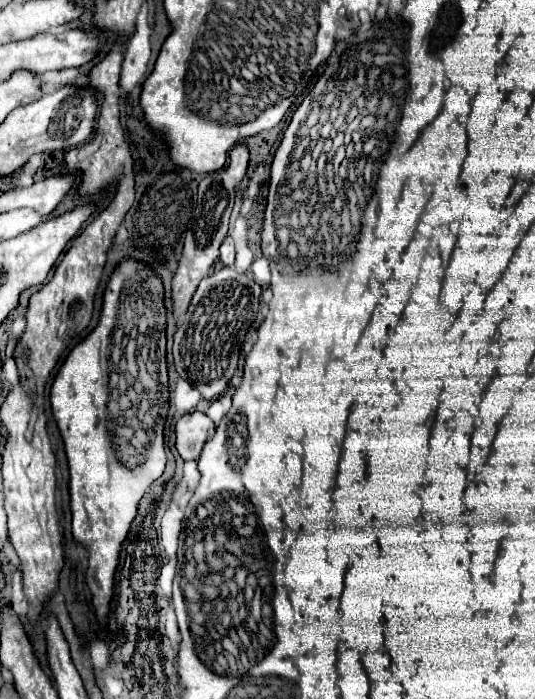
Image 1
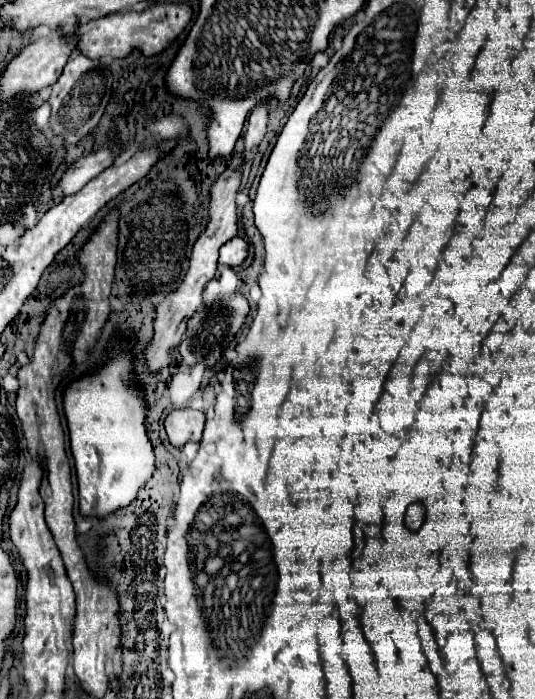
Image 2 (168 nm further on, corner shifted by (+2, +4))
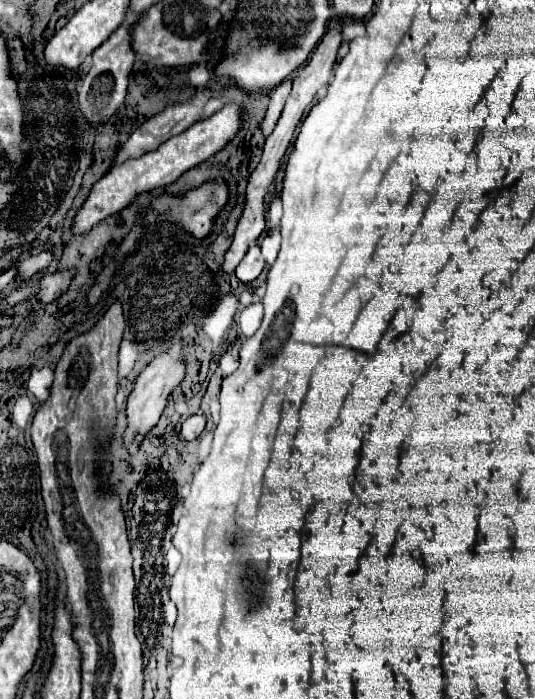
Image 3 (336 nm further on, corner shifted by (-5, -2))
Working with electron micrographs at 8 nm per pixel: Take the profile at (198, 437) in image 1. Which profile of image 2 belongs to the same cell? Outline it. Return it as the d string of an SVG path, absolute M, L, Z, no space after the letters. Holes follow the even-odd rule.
M174 409L168 413L164 427L174 447L182 447L186 441L200 441L204 431L204 413L194 409Z

